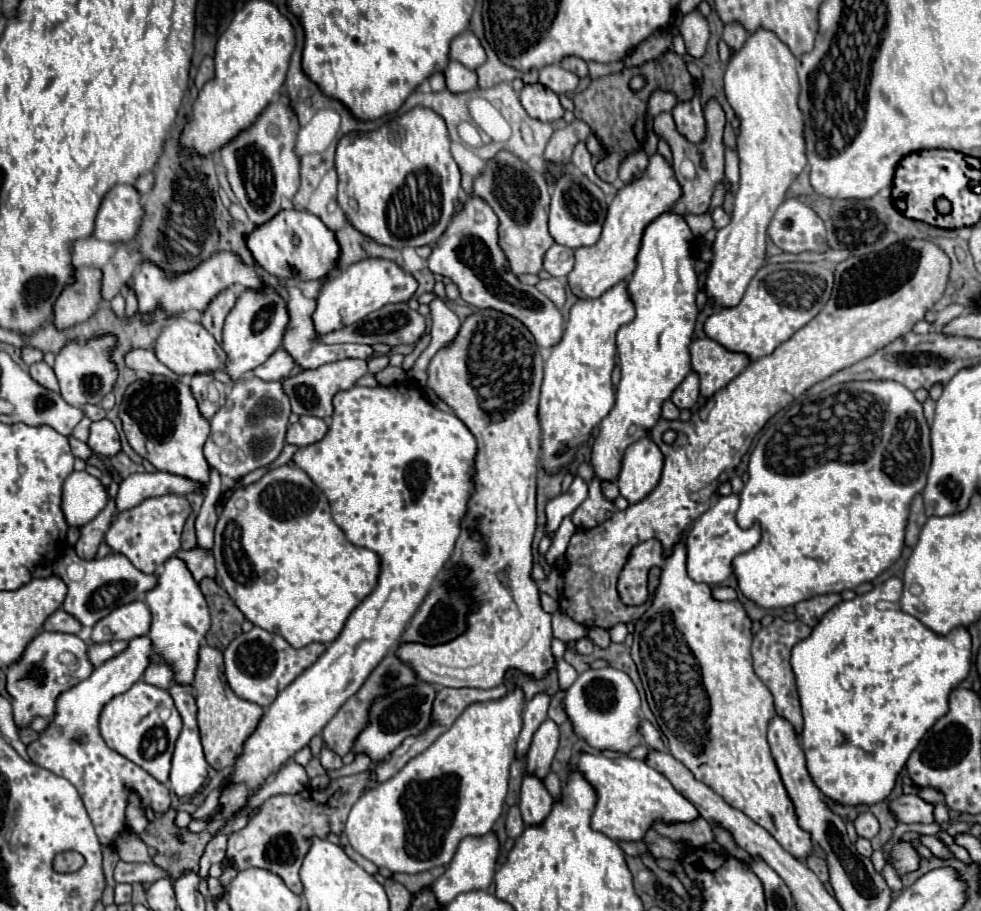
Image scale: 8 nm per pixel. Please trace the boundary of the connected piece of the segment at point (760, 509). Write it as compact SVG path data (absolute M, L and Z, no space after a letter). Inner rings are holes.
M850 381L842 385L834 385L820 395L802 395L796 399L784 413L776 415L774 421L764 429L758 439L750 463L748 463L748 483L740 493L740 509L736 513L736 521L743 528L749 528L754 523L762 529L760 543L748 551L738 555L732 561L732 571L738 581L738 589L744 597L764 609L784 609L792 607L800 601L812 599L814 595L842 593L846 589L856 589L860 583L872 581L884 569L888 569L902 553L904 547L904 527L908 519L910 501L916 493L920 493L926 485L926 473L930 469L930 429L922 415L922 405L916 401L914 393L896 381Z

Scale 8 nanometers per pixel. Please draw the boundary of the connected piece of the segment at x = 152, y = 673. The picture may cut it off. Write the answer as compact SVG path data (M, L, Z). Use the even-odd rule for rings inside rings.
M166 661L154 663L144 671L144 681L162 689L168 689L172 679L174 679L174 671L172 671L172 665L168 665Z

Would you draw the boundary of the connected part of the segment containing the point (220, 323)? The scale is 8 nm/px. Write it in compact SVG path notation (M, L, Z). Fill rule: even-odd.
M232 289L222 291L210 305L208 309L202 313L202 325L214 335L214 339L218 343L222 343L222 327L224 327L224 319L226 315L232 311L236 303L236 295Z

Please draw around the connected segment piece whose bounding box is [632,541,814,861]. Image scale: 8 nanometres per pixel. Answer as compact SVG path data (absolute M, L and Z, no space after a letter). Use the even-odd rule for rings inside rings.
M682 541L674 547L674 553L668 559L660 559L658 567L662 567L662 581L656 589L656 601L636 621L632 659L638 665L638 671L646 677L646 699L666 735L668 751L684 763L698 781L726 799L730 807L742 811L754 819L754 823L764 827L786 851L790 851L790 855L806 861L812 853L814 841L810 839L810 833L798 825L794 803L788 797L766 741L766 727L774 717L774 703L772 693L752 669L752 621L738 601L714 601L708 585L694 583L688 577L686 549Z

